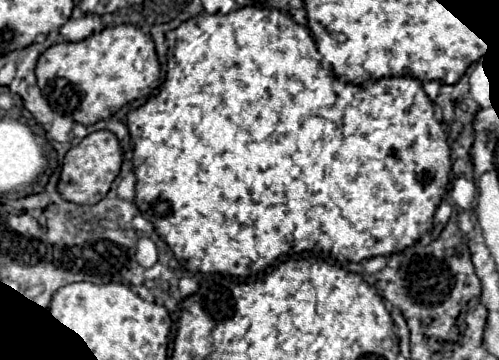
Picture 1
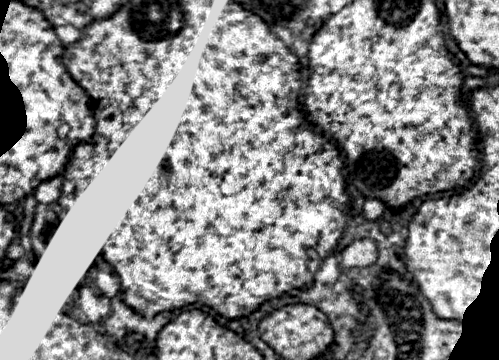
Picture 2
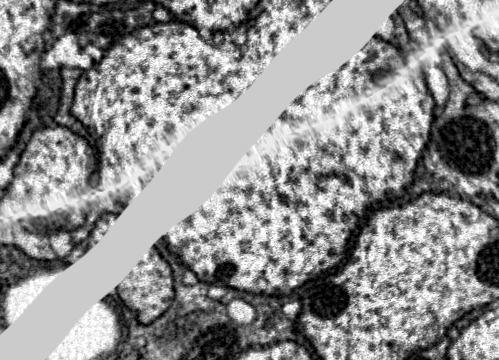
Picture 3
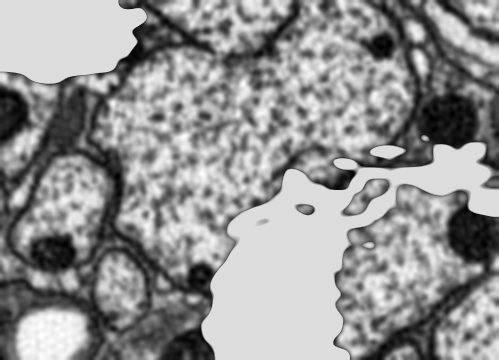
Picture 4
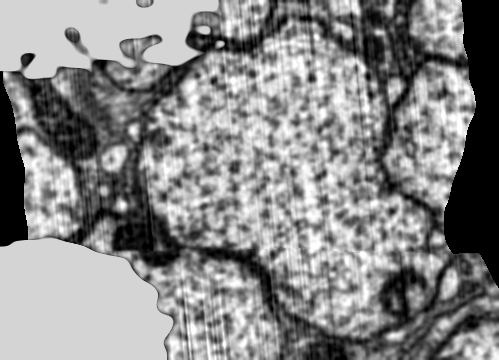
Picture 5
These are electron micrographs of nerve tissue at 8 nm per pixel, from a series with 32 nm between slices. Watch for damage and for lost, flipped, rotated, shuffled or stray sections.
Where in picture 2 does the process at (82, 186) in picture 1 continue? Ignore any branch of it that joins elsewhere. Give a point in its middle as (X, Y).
(301, 332)

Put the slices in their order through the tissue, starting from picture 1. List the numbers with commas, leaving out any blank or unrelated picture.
1, 4, 3, 5, 2

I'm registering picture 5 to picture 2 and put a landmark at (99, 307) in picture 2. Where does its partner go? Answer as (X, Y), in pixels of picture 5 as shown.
(341, 5)

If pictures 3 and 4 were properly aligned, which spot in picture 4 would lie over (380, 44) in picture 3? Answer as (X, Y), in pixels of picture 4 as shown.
(372, 9)

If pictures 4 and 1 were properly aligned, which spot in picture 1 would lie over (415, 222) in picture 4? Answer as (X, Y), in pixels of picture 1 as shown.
(334, 331)

